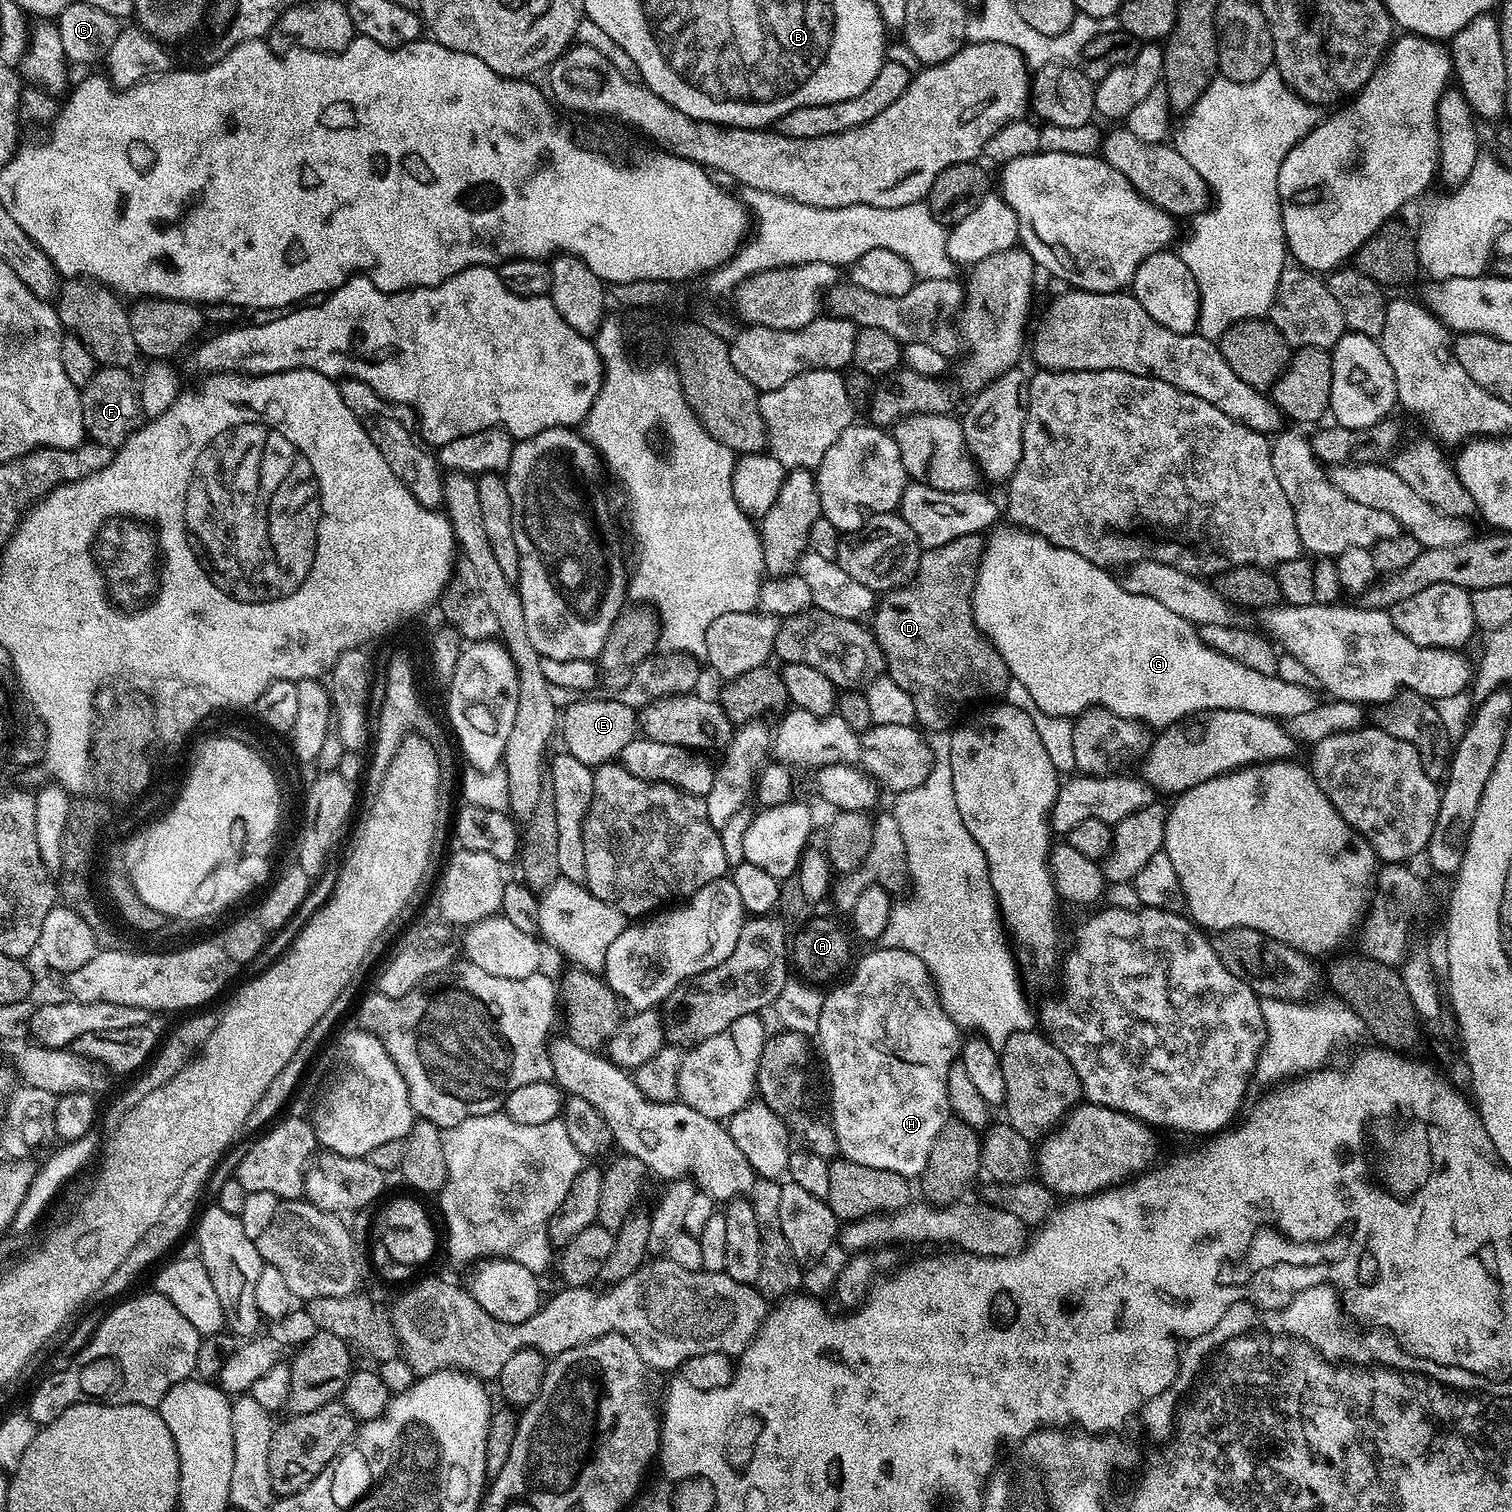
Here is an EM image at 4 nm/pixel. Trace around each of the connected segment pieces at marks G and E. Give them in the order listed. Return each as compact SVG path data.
M1019 526L1000 527L993 527L986 536L984 557L980 560L979 568L976 569L976 585L972 591L972 613L980 631L992 641L998 654L1002 654L1002 662L1006 662L1009 677L1022 682L1022 686L1030 690L1030 698L1034 698L1034 702L1038 702L1038 708L1046 714L1075 718L1088 708L1105 708L1122 718L1138 720L1149 729L1163 730L1172 724L1177 724L1179 720L1186 720L1198 712L1210 710L1246 710L1250 714L1262 714L1288 721L1294 714L1303 714L1305 710L1310 710L1318 703L1318 696L1315 696L1312 688L1282 682L1282 678L1275 675L1258 674L1258 670L1250 670L1250 666L1242 666L1242 662L1234 662L1234 658L1205 644L1203 635L1190 621L1178 618L1178 614L1166 610L1166 606L1162 606L1162 602L1154 602L1154 598L1146 598L1142 594L1130 594L1117 577L1115 580L1111 576L1113 573L1107 567L1100 567L1082 558L1082 554L1074 554L1074 550L1054 546L1034 531Z
M585 698L562 709L558 716L558 740L560 736L561 742L564 743L561 744L563 751L578 758L578 762L582 762L587 768L595 770L602 764L613 763L619 757L620 752L626 750L626 746L630 746L632 740L637 739L638 712L637 709L630 706L622 706L622 702L615 698L609 698L609 700L591 699Z

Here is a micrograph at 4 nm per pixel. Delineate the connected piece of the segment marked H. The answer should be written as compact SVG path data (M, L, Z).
M883 946L873 948L876 948L873 952L868 952L861 960L859 957L855 961L854 967L851 969L852 977L845 984L837 983L831 989L833 992L825 995L821 1017L818 1018L815 1035L818 1039L820 1038L821 1050L828 1056L840 1056L840 1097L832 1104L830 1123L836 1135L836 1147L843 1159L858 1162L858 1166L874 1166L874 1170L894 1170L894 1174L916 1178L923 1172L926 1162L930 1158L930 1146L934 1146L934 1138L938 1138L942 1126L950 1118L946 1082L950 1074L950 1066L957 1063L960 1054L962 1032L942 1006L940 993L936 991L932 975L928 973L926 962L922 962L922 958L918 958L918 954L910 954L909 950Z

